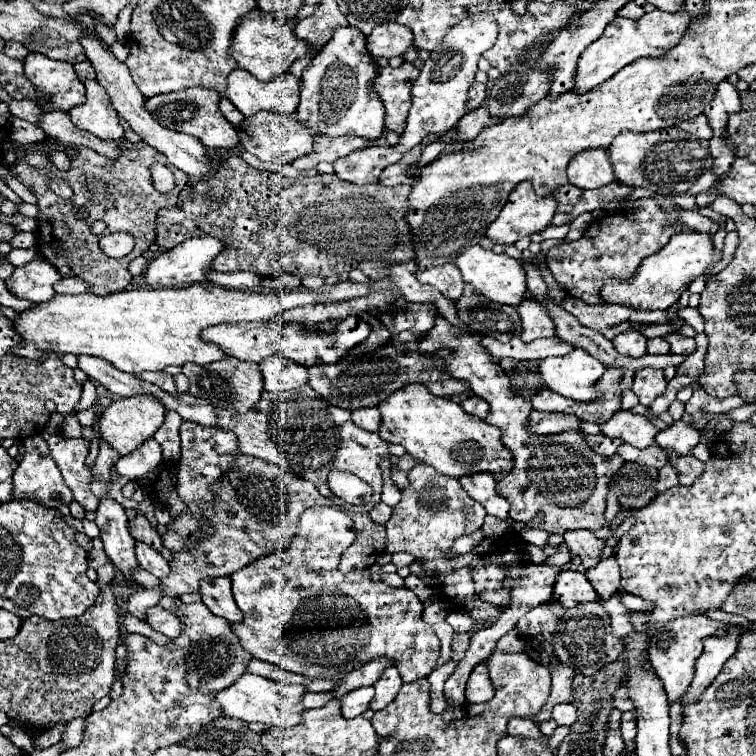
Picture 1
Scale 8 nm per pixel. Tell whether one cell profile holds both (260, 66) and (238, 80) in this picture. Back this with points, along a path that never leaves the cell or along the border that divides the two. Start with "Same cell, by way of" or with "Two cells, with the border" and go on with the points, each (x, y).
Two cells, with the border (237, 68), (248, 71), (258, 81), (263, 82), (270, 81), (276, 75), (288, 70)

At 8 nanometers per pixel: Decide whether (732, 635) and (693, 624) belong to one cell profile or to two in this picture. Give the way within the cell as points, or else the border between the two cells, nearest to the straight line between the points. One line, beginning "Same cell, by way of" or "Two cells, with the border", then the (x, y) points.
Two cells, with the border (680, 701), (692, 684), (696, 661), (703, 653), (703, 640), (712, 635), (725, 635), (726, 629), (729, 629), (731, 625)

